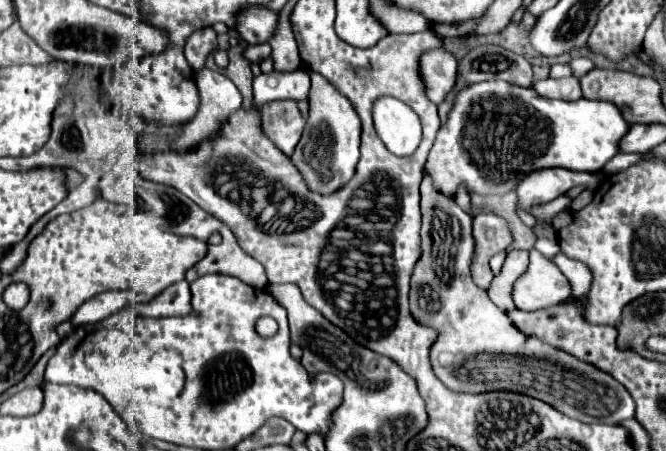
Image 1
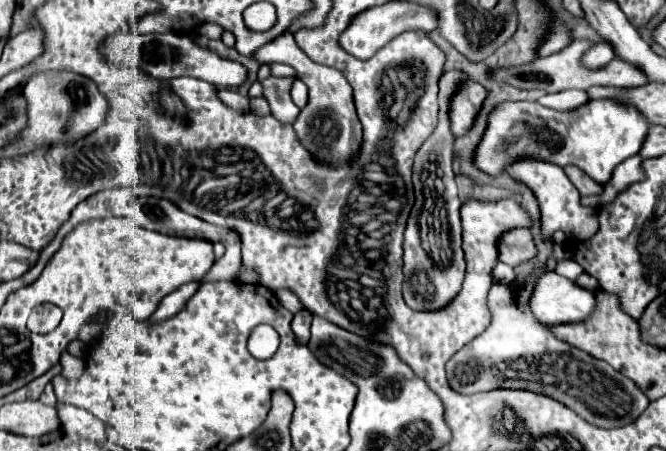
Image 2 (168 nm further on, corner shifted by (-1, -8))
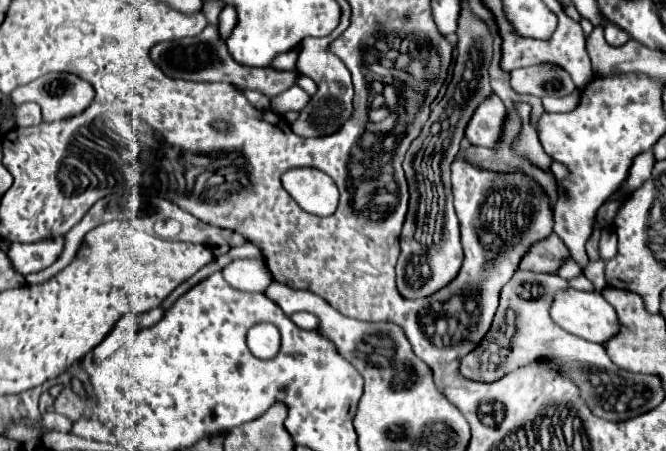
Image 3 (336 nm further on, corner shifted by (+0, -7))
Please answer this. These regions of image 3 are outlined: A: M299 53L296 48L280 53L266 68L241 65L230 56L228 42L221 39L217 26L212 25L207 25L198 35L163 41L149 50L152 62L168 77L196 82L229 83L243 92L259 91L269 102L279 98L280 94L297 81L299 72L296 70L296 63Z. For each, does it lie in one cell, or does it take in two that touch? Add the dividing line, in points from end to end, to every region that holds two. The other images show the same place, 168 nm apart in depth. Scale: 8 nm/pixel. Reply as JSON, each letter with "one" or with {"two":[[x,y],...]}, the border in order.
{"A":{"two":[[269,67],[277,70],[295,70]]}}

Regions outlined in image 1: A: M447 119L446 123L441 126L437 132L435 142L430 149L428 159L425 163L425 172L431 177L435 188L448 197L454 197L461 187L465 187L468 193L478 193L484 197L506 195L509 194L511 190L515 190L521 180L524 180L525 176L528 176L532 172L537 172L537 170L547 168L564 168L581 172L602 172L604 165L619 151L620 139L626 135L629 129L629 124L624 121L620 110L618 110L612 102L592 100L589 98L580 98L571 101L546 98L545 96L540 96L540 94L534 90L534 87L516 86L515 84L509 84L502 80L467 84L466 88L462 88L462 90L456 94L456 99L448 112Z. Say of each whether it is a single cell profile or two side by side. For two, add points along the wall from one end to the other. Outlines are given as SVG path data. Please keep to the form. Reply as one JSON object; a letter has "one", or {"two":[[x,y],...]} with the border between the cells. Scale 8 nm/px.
{"A":"one"}

